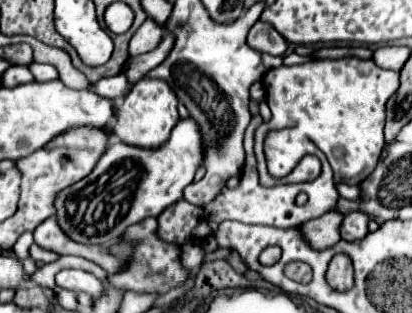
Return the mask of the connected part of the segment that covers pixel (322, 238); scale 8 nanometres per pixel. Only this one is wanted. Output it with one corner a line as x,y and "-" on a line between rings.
331,209
325,215
321,215
317,219
311,219
309,223
303,223
301,231
313,247
327,249
327,247
335,245
341,239
341,235
339,235
341,219
343,219
343,215
335,209

